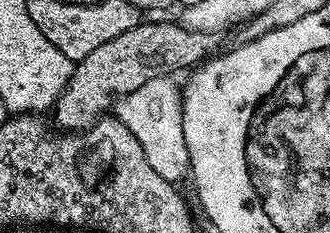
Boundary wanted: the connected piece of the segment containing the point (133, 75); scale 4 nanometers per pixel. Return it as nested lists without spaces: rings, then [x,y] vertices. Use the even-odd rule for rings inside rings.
[[[162,20],[159,24],[137,24],[125,34],[112,38],[112,42],[104,42],[104,46],[92,50],[88,58],[75,63],[74,73],[52,109],[54,120],[59,124],[57,127],[63,133],[91,128],[98,119],[111,111],[119,96],[132,94],[132,90],[138,90],[144,86],[144,82],[152,82],[152,78],[173,77],[174,72],[181,68],[190,70],[201,65],[223,47],[222,38],[222,32],[192,30],[180,22],[174,21],[173,24],[170,20]]]

